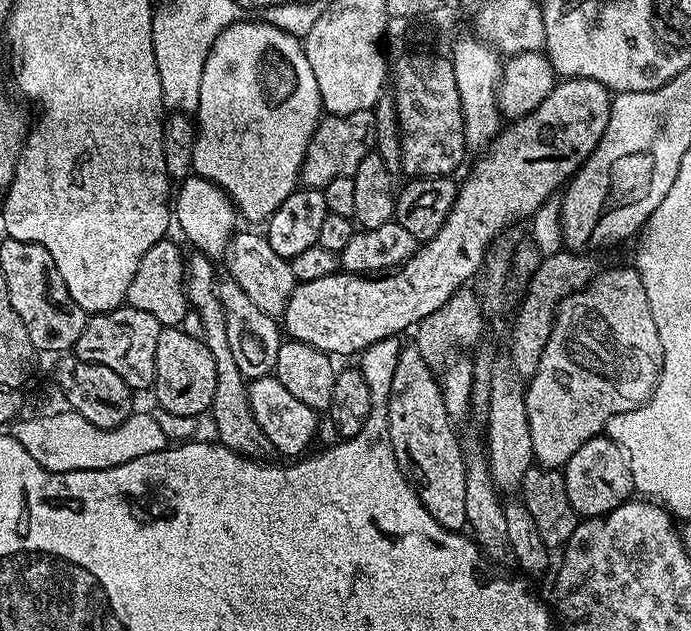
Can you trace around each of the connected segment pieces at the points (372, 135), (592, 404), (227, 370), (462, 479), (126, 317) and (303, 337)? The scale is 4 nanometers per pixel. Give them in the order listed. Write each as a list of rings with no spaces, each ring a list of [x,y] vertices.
[[[358,110],[349,116],[325,115],[316,133],[310,138],[310,146],[304,155],[300,167],[299,183],[305,188],[323,190],[334,178],[352,176],[366,158],[373,151],[376,142],[376,114],[372,110]]]
[[[635,267],[603,269],[592,283],[561,302],[538,370],[527,381],[524,397],[533,457],[545,468],[559,469],[567,464],[578,446],[595,441],[595,436],[607,429],[610,418],[626,414],[626,410],[634,410],[651,398],[663,361],[658,326],[654,326],[650,301]]]
[[[192,254],[186,260],[186,291],[189,305],[202,320],[204,345],[214,358],[214,371],[218,380],[214,382],[214,402],[210,409],[212,424],[216,427],[215,439],[234,450],[240,456],[251,460],[268,462],[277,455],[274,442],[266,438],[264,428],[258,426],[258,418],[254,418],[254,410],[248,397],[249,381],[244,379],[242,370],[234,362],[234,353],[230,351],[230,342],[226,339],[226,314],[222,314],[222,302],[216,293],[218,275],[212,266],[213,261],[203,254]]]
[[[415,346],[401,347],[398,354],[398,366],[394,366],[394,378],[390,378],[388,394],[388,421],[390,422],[390,442],[394,446],[394,454],[398,458],[398,466],[408,481],[415,488],[422,506],[430,510],[430,514],[443,528],[449,532],[461,531],[467,525],[466,518],[466,474],[464,466],[465,451],[460,450],[460,442],[456,438],[454,421],[449,416],[440,394],[440,381],[428,366],[425,353]]]
[[[121,306],[113,312],[98,312],[89,315],[82,334],[78,334],[74,354],[82,362],[114,370],[114,374],[118,374],[118,378],[122,378],[130,389],[148,390],[154,382],[154,354],[158,351],[161,327],[158,318],[146,314],[146,310]]]
[[[581,76],[561,79],[554,86],[554,90],[546,94],[546,98],[536,110],[530,110],[530,114],[505,123],[500,133],[492,139],[492,143],[483,149],[481,156],[484,157],[473,166],[468,181],[459,185],[454,206],[446,222],[442,224],[442,230],[438,230],[434,238],[417,247],[416,253],[405,264],[383,274],[353,274],[338,270],[333,276],[314,278],[314,282],[305,284],[297,283],[284,307],[283,331],[293,340],[306,342],[339,358],[352,355],[355,357],[374,342],[391,336],[399,337],[400,332],[406,331],[407,328],[415,329],[420,321],[434,314],[434,310],[446,306],[451,296],[461,291],[467,285],[464,283],[479,268],[481,271],[485,267],[486,257],[499,237],[496,235],[499,234],[500,228],[522,219],[523,216],[533,217],[583,166],[596,143],[602,138],[606,122],[610,122],[612,97],[613,93],[609,92],[602,82],[594,82]]]

